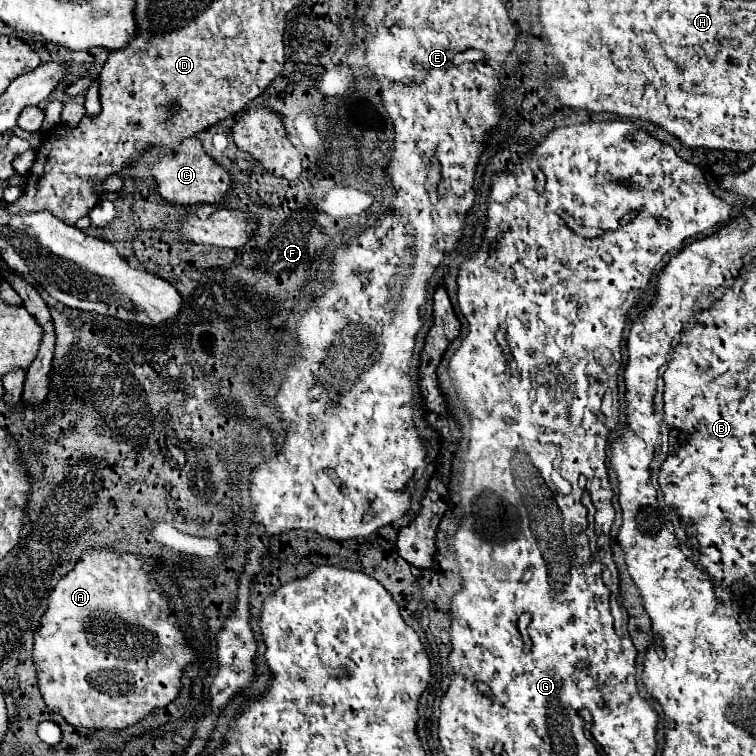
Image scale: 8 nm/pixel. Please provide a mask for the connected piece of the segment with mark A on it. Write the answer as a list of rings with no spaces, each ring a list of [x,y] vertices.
[[[113,549],[85,551],[73,571],[53,587],[47,611],[33,635],[33,663],[45,705],[61,713],[71,727],[119,731],[137,725],[155,709],[163,709],[177,699],[183,685],[183,669],[199,659],[177,627],[165,591],[151,575],[157,567],[159,561],[135,553],[117,553]]]

